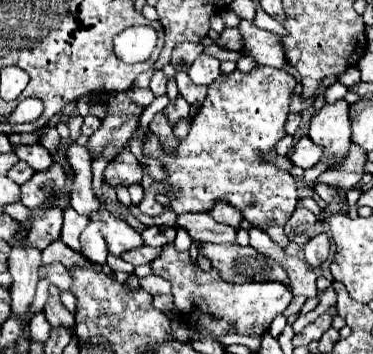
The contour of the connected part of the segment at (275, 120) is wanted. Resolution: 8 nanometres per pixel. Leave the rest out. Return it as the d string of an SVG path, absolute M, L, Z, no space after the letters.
M255 67L251 73L241 73L241 71L233 71L231 75L221 73L221 77L209 85L205 103L201 105L199 113L191 119L189 135L185 139L179 139L177 147L171 153L167 153L163 149L159 135L155 135L155 133L147 135L147 139L143 143L143 157L159 159L163 163L165 179L155 181L147 171L147 165L141 165L141 169L143 169L141 187L145 191L145 197L139 203L139 211L145 215L151 215L151 217L161 215L165 211L165 207L157 201L157 195L169 195L169 193L171 193L169 209L175 211L177 215L209 213L215 207L215 203L219 199L223 199L229 205L233 205L235 209L239 209L243 213L243 217L253 227L259 227L275 243L285 247L289 239L285 237L283 227L299 203L297 185L295 185L295 179L287 171L281 171L277 165L267 163L265 159L259 157L259 153L273 153L277 143L287 135L285 121L287 121L289 103L291 103L289 95L295 89L295 85L297 83L295 83L293 75L289 75L283 69L273 69L273 67Z

